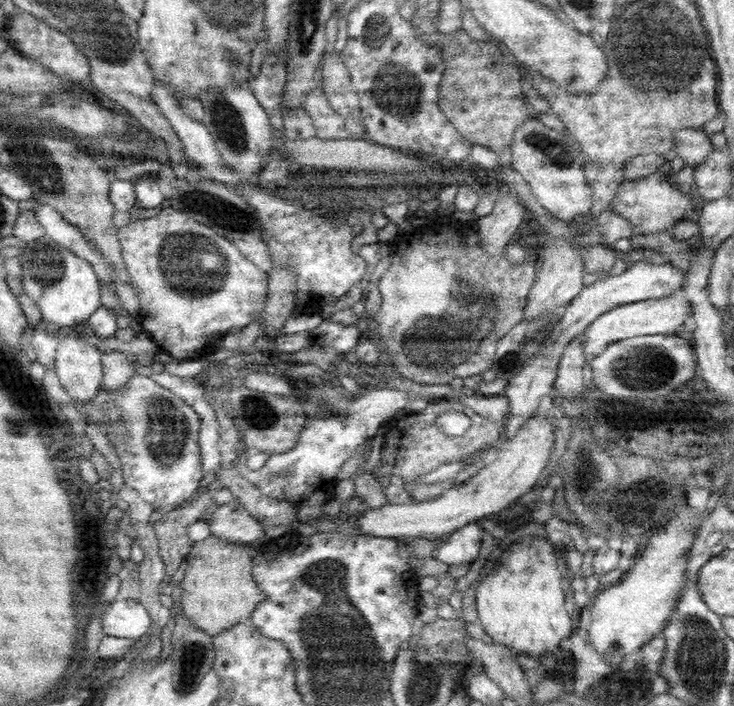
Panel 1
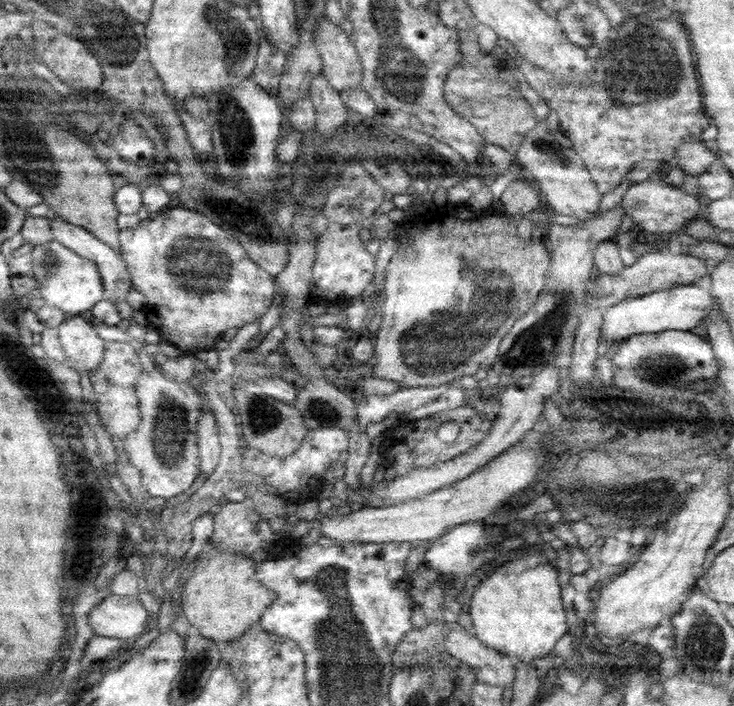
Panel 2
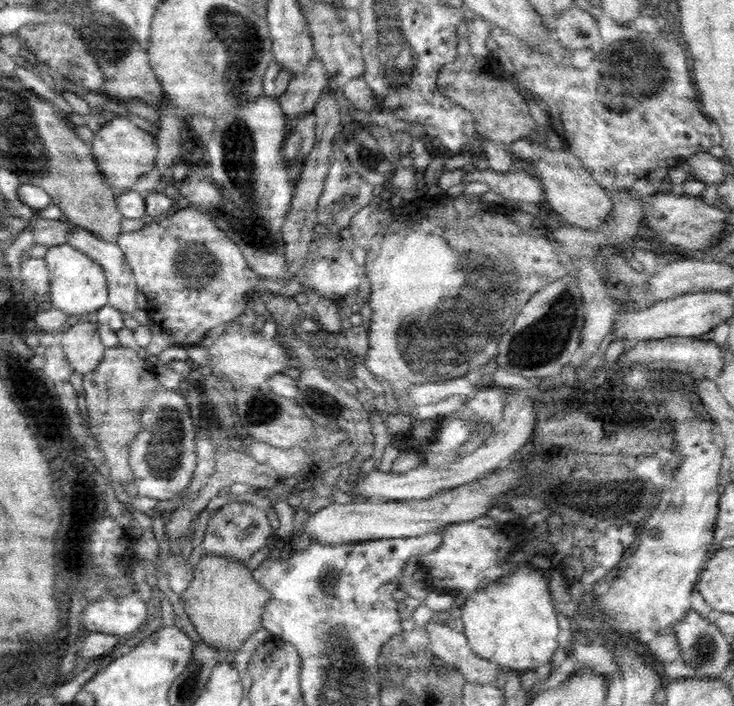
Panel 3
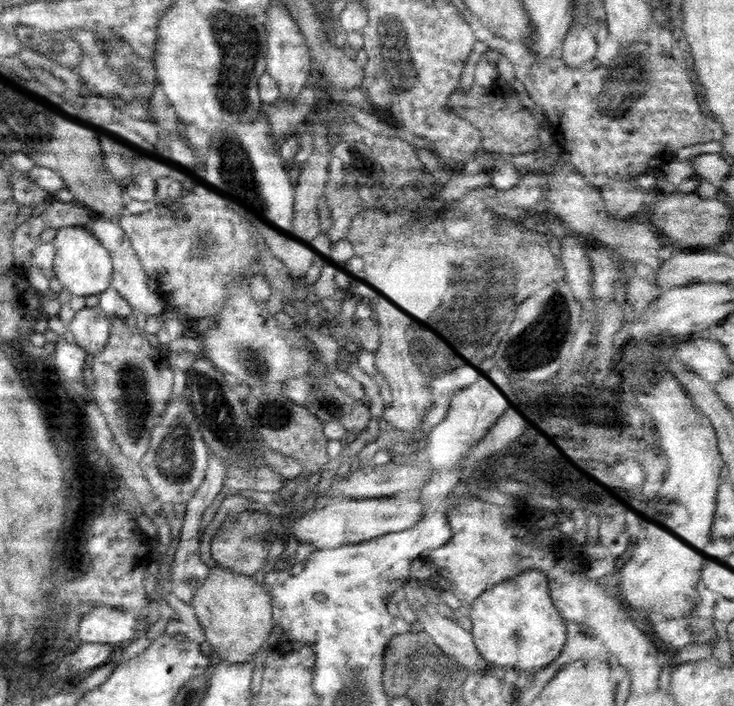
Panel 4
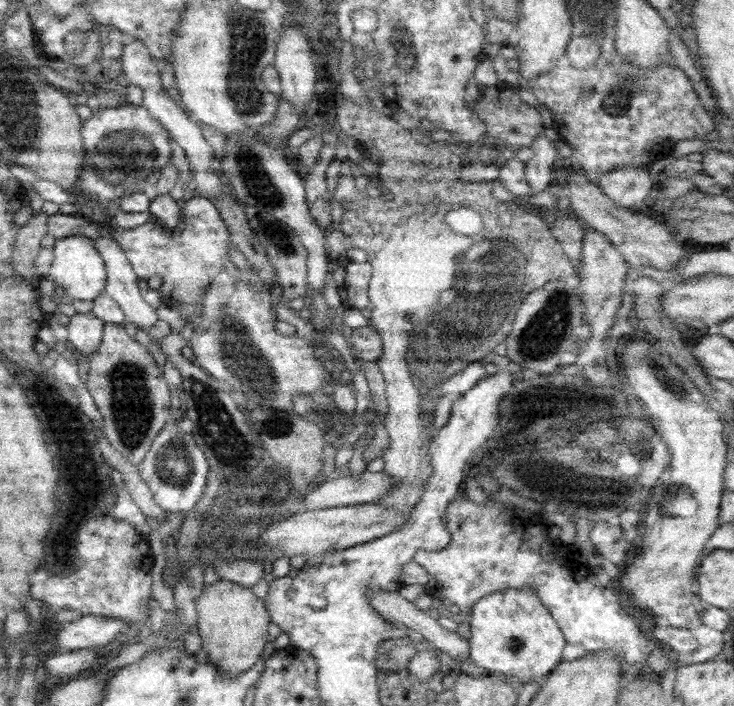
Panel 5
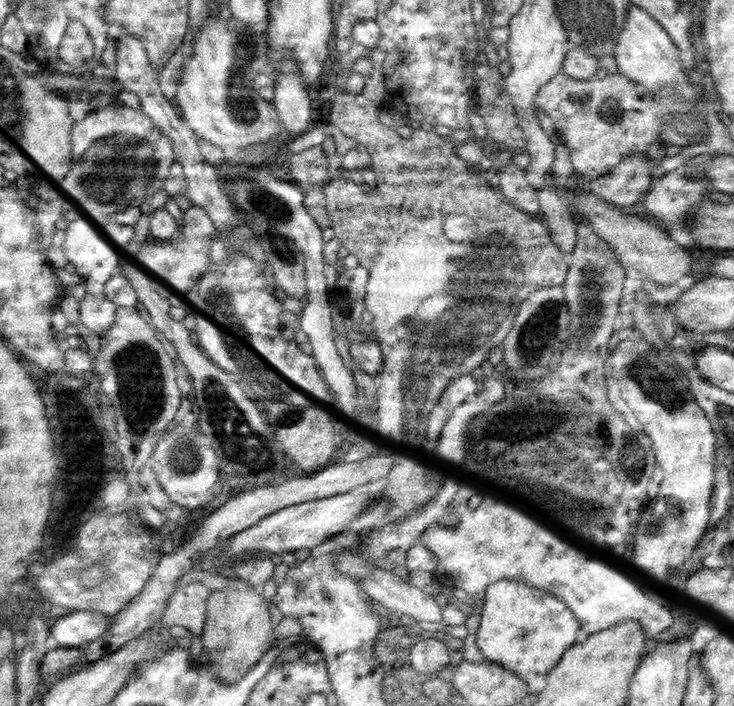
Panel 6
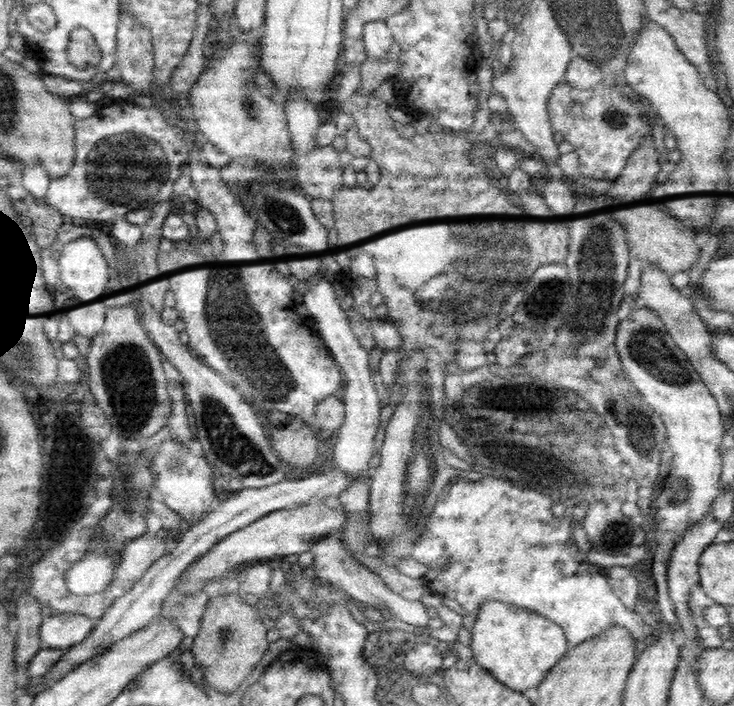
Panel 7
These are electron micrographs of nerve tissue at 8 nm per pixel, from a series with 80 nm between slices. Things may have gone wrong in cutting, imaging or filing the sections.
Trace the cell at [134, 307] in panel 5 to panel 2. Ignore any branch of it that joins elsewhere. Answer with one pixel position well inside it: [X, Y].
[115, 275]

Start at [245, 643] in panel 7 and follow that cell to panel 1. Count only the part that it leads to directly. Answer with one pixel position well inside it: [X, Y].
[216, 595]

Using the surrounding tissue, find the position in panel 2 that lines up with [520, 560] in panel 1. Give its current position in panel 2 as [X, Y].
[515, 561]

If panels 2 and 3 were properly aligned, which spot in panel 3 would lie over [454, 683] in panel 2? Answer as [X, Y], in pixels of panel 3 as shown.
[443, 684]

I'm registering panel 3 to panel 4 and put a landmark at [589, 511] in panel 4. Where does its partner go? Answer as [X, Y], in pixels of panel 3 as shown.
[584, 523]

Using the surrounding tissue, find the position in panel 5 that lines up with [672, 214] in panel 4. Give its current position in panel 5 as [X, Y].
[674, 211]

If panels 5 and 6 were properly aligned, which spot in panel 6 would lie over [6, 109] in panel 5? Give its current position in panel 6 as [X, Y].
[1, 116]

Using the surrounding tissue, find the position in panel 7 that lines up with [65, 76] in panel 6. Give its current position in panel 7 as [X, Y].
[69, 80]

